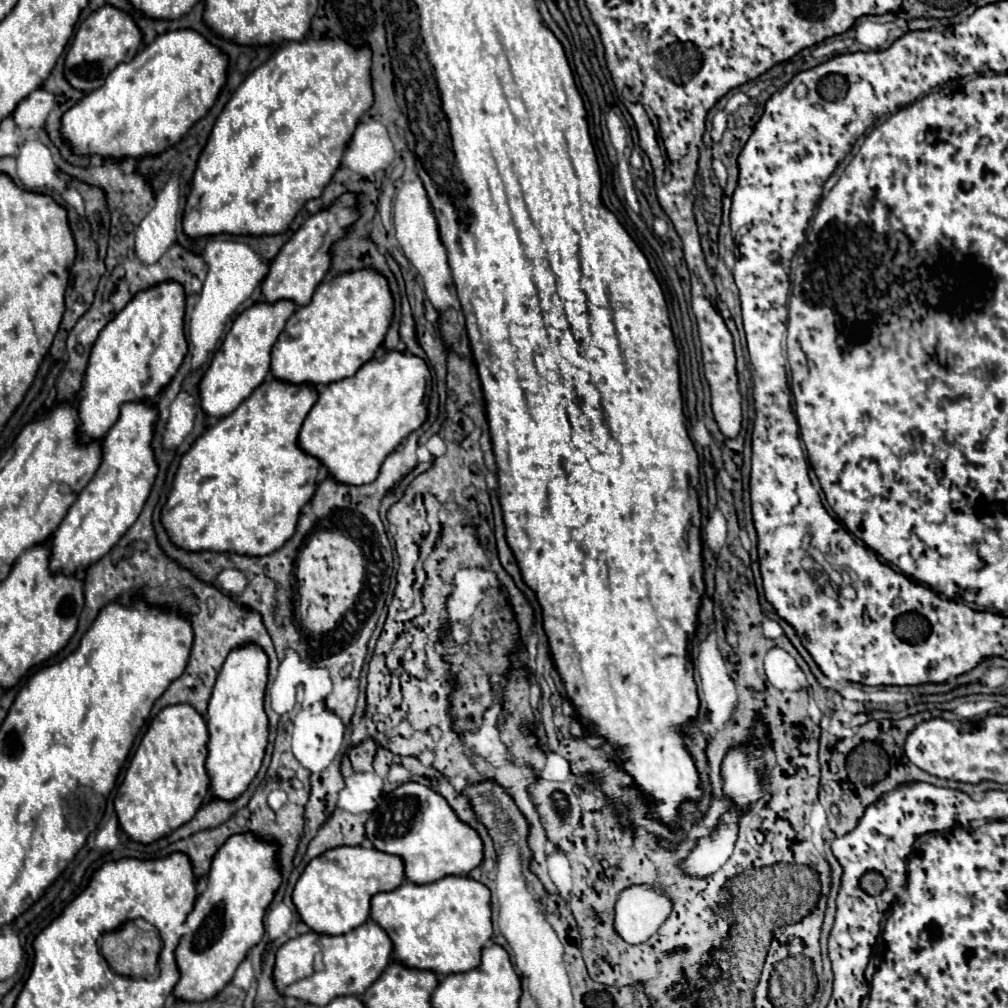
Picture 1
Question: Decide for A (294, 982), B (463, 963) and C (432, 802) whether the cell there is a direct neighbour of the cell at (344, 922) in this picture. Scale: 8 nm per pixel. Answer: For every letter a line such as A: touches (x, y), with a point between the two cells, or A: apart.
A: touches (340, 933)
B: touches (383, 891)
C: touches (394, 854)

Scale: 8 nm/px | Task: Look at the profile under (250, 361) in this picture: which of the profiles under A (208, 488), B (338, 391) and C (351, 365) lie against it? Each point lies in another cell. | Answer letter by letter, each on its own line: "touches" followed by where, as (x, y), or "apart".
A: touches (245, 398)
B: apart
C: touches (277, 338)

